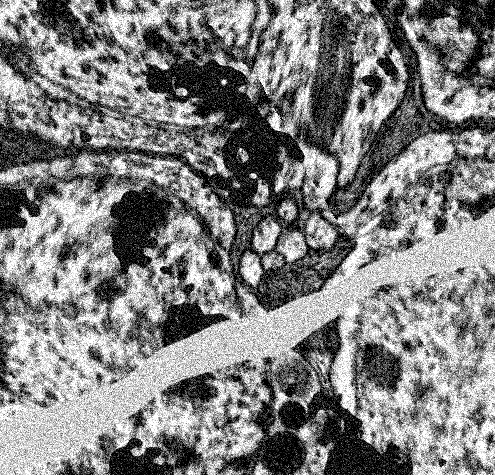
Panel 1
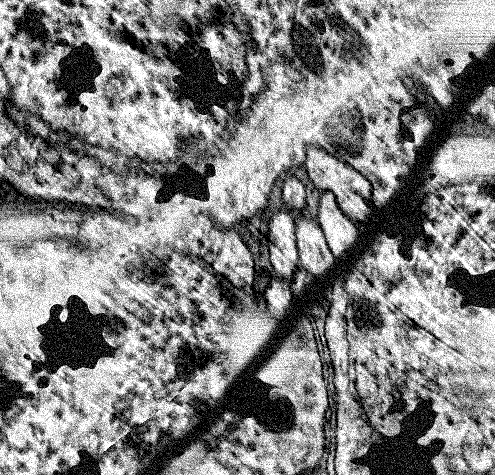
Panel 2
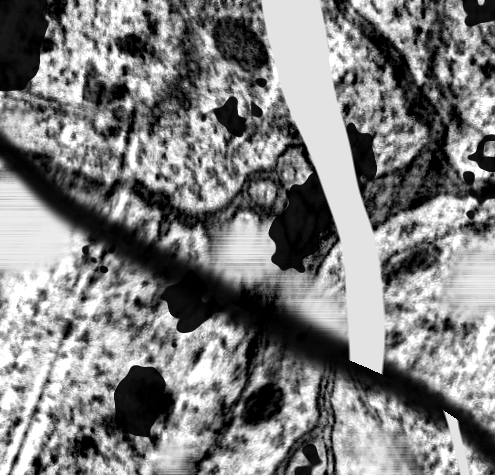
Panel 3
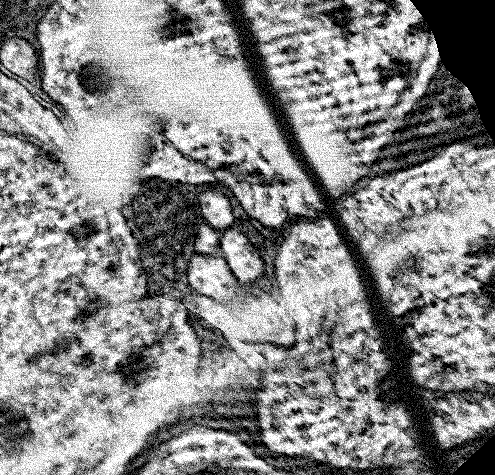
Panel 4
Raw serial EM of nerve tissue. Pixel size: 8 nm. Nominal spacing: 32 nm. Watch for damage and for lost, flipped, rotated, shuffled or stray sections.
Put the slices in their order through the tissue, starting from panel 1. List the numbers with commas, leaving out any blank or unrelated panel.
1, 2, 4, 3

